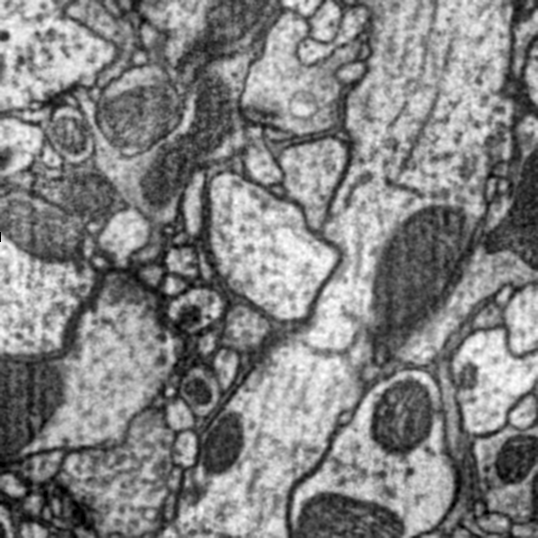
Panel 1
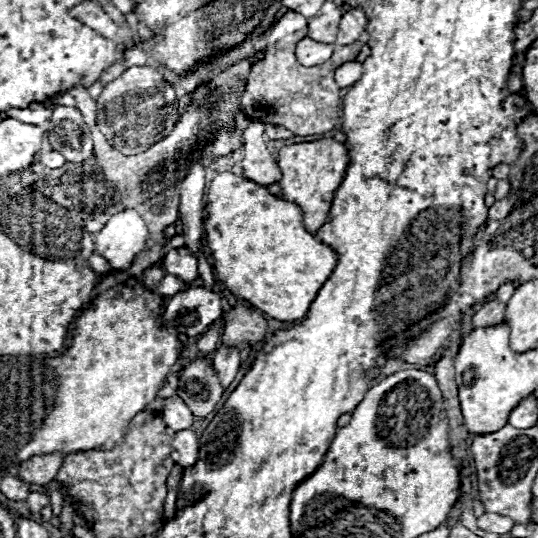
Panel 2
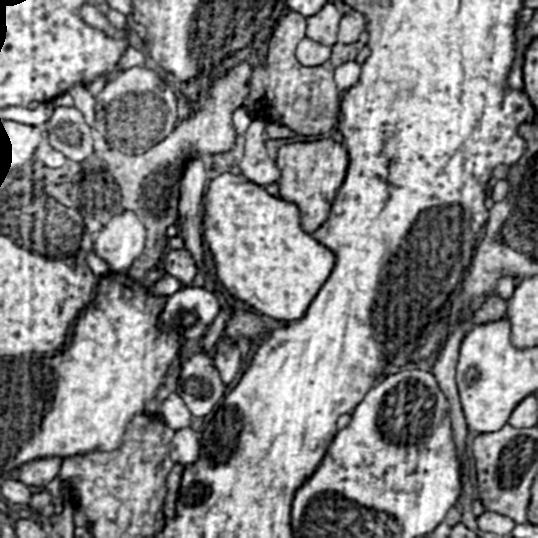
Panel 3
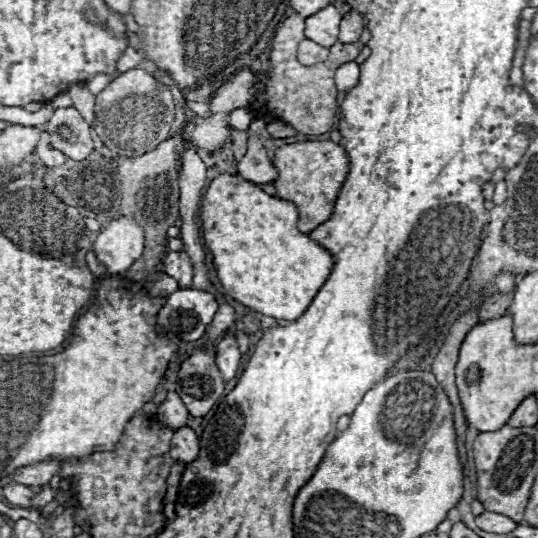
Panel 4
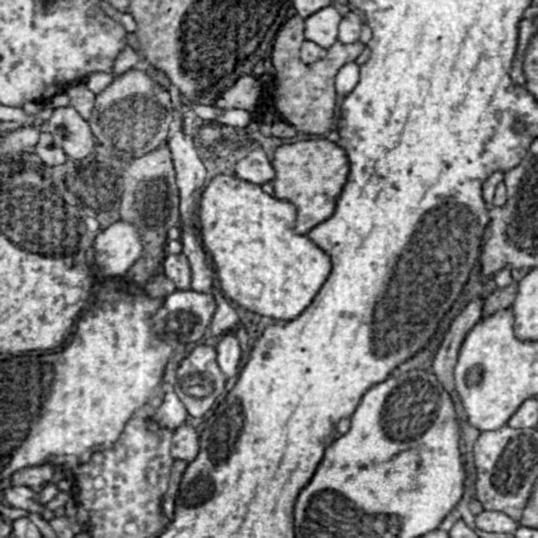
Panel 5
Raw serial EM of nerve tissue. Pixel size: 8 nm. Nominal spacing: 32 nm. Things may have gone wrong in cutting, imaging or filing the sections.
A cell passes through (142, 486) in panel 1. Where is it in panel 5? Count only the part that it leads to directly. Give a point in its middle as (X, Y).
(123, 488)

